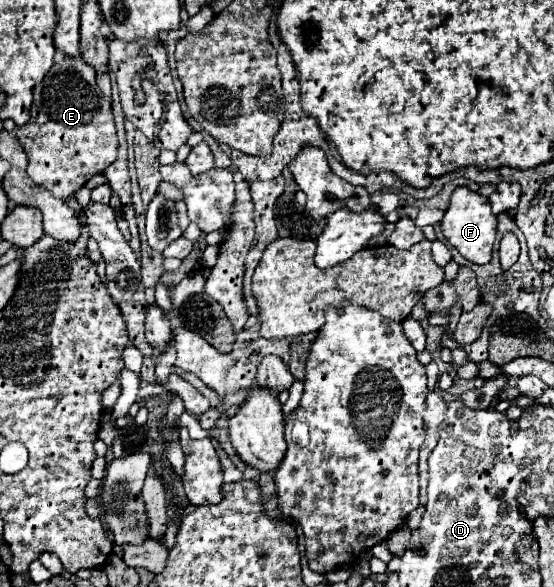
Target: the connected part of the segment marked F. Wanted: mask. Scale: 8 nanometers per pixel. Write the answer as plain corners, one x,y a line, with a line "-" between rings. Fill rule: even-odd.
456,188
450,198
450,208
442,220
442,234
444,238
470,262
474,264
488,264
492,260
492,246
496,238
498,220
490,210
488,198
472,192
468,188

